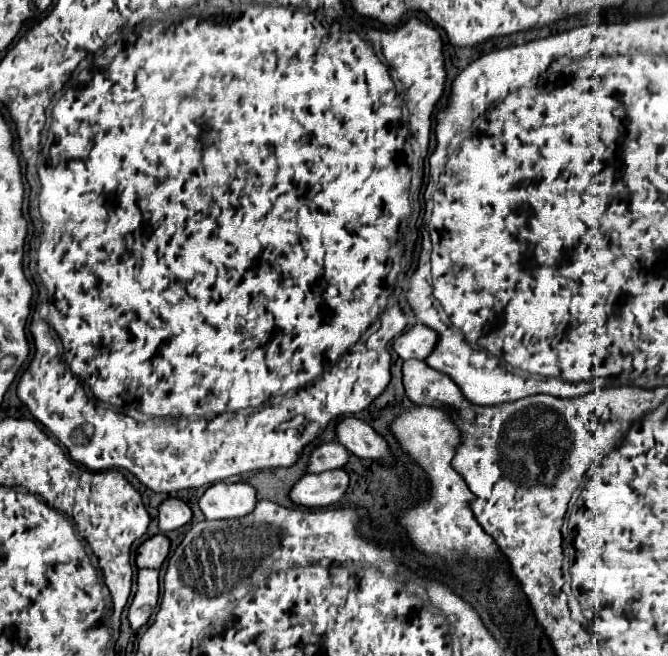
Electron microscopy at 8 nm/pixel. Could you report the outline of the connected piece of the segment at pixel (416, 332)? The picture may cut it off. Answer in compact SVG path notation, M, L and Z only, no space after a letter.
M415 324L413 328L403 332L395 340L393 348L403 360L411 360L411 358L425 360L435 350L437 340L439 340L439 336L437 336L435 330L431 330L431 328L423 326L423 324Z

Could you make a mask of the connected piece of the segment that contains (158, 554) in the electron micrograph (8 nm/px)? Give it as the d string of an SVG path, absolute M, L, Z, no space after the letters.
M157 534L153 538L147 538L137 548L135 564L137 564L137 568L161 568L167 554L169 554L169 540L167 540L167 536Z

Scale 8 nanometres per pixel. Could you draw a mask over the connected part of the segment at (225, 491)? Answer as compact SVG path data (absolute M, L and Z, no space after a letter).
M217 482L205 490L199 506L207 520L217 518L241 518L249 514L257 504L255 488L247 482L225 484Z

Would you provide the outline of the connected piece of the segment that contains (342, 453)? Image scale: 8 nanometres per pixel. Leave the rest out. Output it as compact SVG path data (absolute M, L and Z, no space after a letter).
M331 442L331 444L321 444L319 448L315 448L315 452L311 454L309 460L309 472L325 472L325 470L335 470L335 468L343 468L349 460L349 452L339 444L339 442Z

